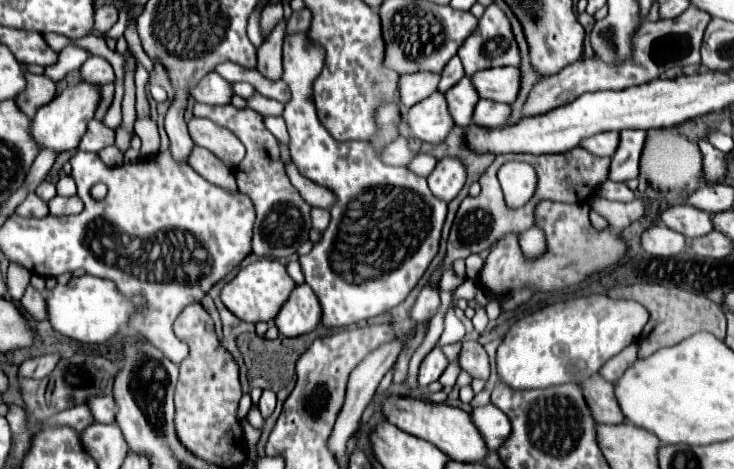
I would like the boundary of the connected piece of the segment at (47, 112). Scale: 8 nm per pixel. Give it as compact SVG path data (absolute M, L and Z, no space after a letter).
M88 83L72 85L70 89L66 89L58 97L54 97L54 101L50 101L48 105L44 105L36 111L36 115L32 117L32 123L30 123L32 139L40 145L40 149L52 149L54 153L64 153L64 151L76 149L86 131L88 121L94 117L98 101L100 101L98 87L92 87Z

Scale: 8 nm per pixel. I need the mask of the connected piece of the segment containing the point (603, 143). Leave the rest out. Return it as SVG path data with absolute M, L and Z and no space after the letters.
M596 133L580 143L582 149L588 149L588 153L596 157L610 157L614 155L618 147L618 133Z

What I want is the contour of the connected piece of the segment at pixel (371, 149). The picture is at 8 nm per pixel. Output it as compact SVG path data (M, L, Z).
M308 31L294 33L284 39L284 75L282 81L290 89L290 101L284 105L284 121L290 133L290 155L298 171L310 181L330 189L336 195L336 203L330 209L332 219L328 229L322 233L320 241L314 243L308 255L302 255L300 267L306 283L316 293L322 307L324 327L346 327L362 321L362 317L376 317L392 307L400 305L408 293L414 289L418 279L424 275L426 267L438 253L440 231L446 219L446 203L432 197L426 177L418 177L410 169L392 167L382 161L380 153L386 145L396 141L400 125L400 109L396 103L382 103L376 109L378 133L368 141L336 141L320 123L312 85L316 75L324 67L324 47L308 37Z

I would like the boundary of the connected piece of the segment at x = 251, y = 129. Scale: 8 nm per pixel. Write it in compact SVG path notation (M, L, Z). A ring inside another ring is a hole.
M194 103L194 117L204 117L230 129L246 147L244 161L236 167L236 181L240 193L248 195L256 207L256 223L252 249L260 257L268 259L284 259L294 255L298 245L308 239L310 231L310 205L300 197L300 193L292 187L284 165L280 161L280 149L276 137L264 127L262 115L252 109L236 109L232 105L202 105Z

